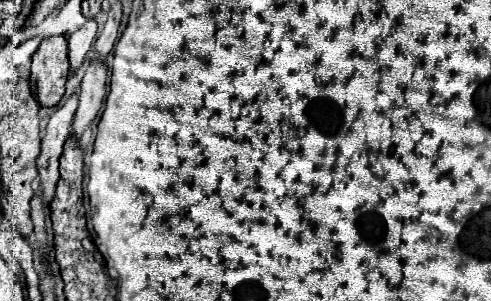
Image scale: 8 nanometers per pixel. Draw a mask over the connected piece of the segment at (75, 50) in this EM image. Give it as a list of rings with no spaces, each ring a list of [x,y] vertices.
[[[88,19],[76,33],[68,37],[68,59],[70,59],[70,75],[84,63],[86,53],[90,51],[96,37],[96,19]]]

